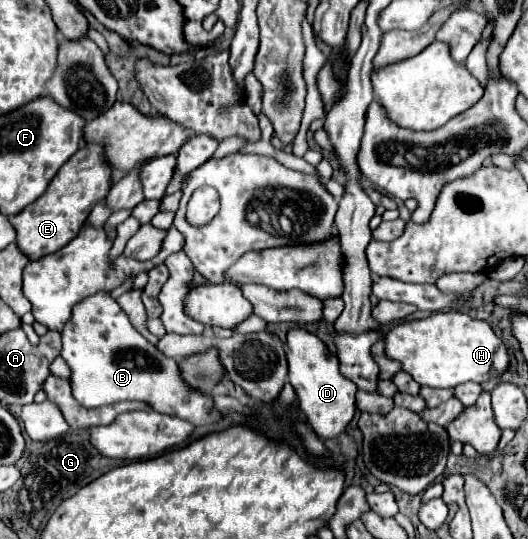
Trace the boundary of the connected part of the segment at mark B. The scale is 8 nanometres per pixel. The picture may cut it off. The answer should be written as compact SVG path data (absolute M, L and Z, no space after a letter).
M97 292L83 298L73 308L73 314L61 334L61 358L71 368L71 390L83 408L101 408L123 400L137 400L145 402L155 412L177 416L195 426L221 420L223 414L215 408L213 398L185 384L179 374L179 362L147 342L131 326L127 314L109 292Z

